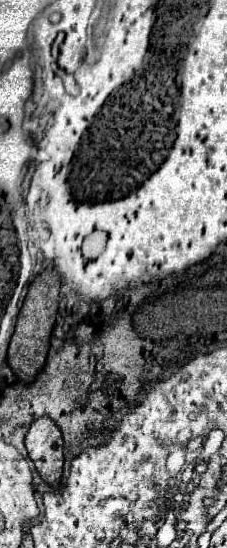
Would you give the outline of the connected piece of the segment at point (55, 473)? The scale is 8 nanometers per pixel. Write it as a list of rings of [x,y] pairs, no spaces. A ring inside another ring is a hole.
[[[49,416],[33,420],[25,436],[25,448],[35,462],[39,476],[47,484],[59,486],[63,472],[63,440],[57,424]]]

